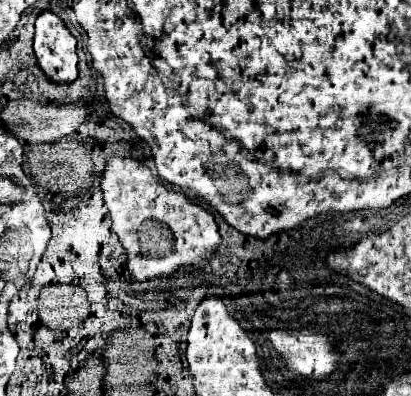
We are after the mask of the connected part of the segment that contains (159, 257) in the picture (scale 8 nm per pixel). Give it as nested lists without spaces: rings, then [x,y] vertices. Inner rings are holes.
[[[110,157],[102,171],[102,195],[112,215],[112,227],[128,253],[128,269],[136,281],[170,277],[180,265],[208,257],[220,245],[218,225],[210,211],[190,201],[184,193],[168,191],[146,165],[134,157]],[[148,221],[148,227],[142,223]]]

